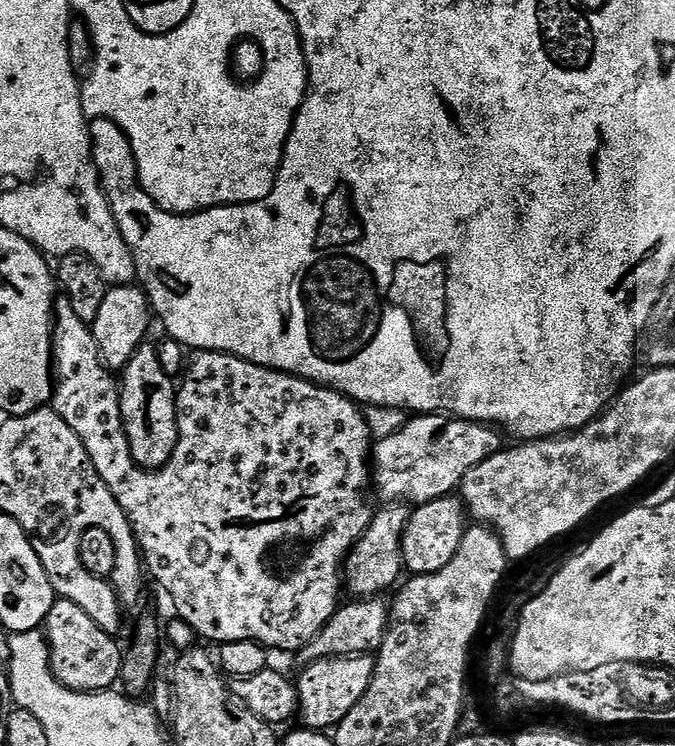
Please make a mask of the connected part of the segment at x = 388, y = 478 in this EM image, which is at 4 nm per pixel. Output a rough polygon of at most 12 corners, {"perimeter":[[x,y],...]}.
{"perimeter":[[413,415],[375,441],[374,492],[453,495],[501,451],[493,425]]}

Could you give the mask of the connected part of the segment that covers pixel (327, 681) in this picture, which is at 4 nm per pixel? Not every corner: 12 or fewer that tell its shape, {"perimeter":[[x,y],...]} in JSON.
{"perimeter":[[375,655],[303,665],[298,720],[335,729],[370,690]]}

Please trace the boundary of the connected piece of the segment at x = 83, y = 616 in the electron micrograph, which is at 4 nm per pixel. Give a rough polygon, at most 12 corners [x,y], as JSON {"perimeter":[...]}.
{"perimeter":[[57,599],[46,621],[53,673],[102,692],[119,681],[117,637]]}

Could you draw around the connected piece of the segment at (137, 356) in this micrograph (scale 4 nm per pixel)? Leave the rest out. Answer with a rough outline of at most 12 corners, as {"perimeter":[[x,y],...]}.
{"perimeter":[[151,343],[122,371],[134,462],[162,468],[178,446],[178,384]]}

